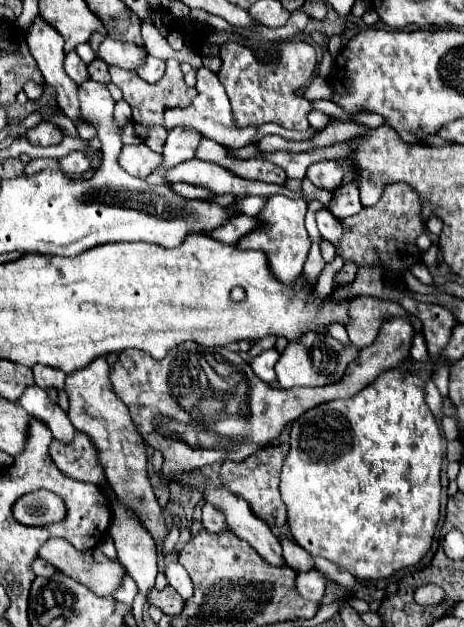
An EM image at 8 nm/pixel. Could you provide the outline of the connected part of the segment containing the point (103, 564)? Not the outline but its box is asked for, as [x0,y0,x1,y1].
[38,538,124,596]

